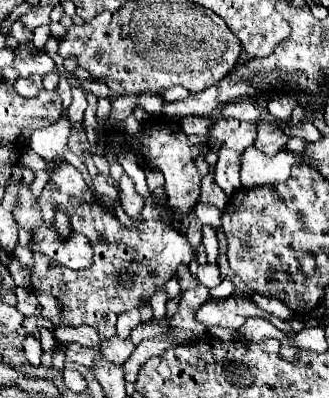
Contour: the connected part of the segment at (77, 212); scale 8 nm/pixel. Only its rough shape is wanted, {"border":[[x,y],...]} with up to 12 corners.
{"border":[[67,161],[39,197],[85,235],[93,265],[33,255],[31,291],[53,325],[115,335],[179,265],[183,233],[121,225]]}

